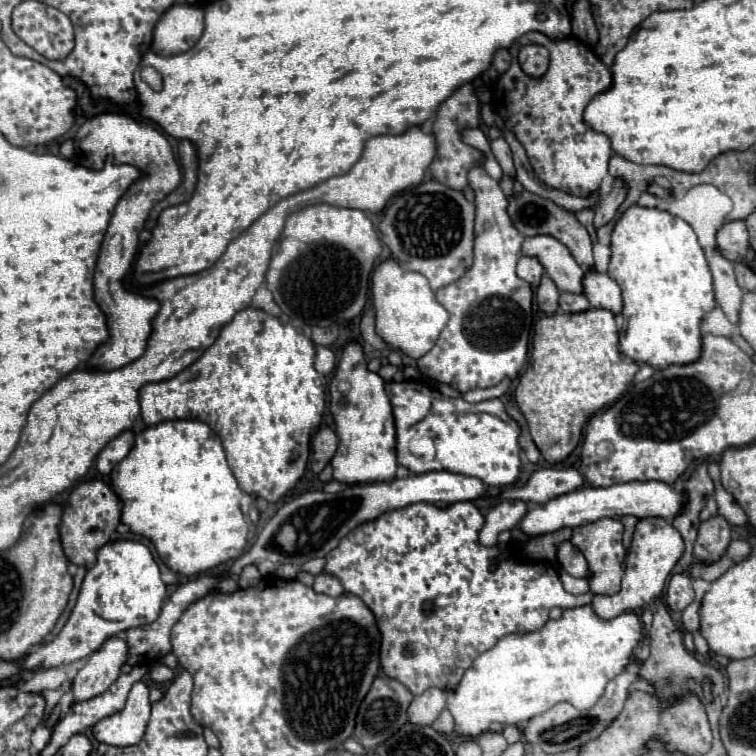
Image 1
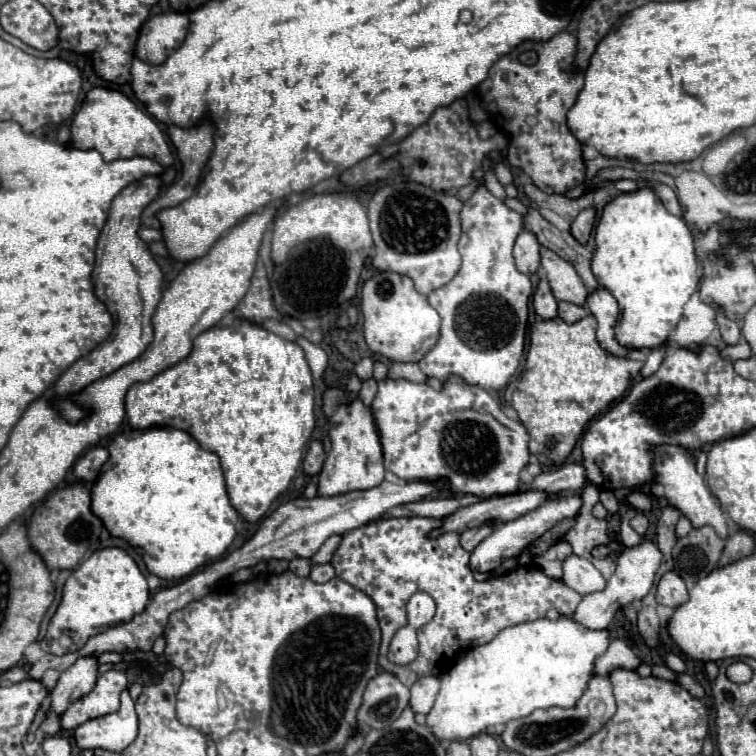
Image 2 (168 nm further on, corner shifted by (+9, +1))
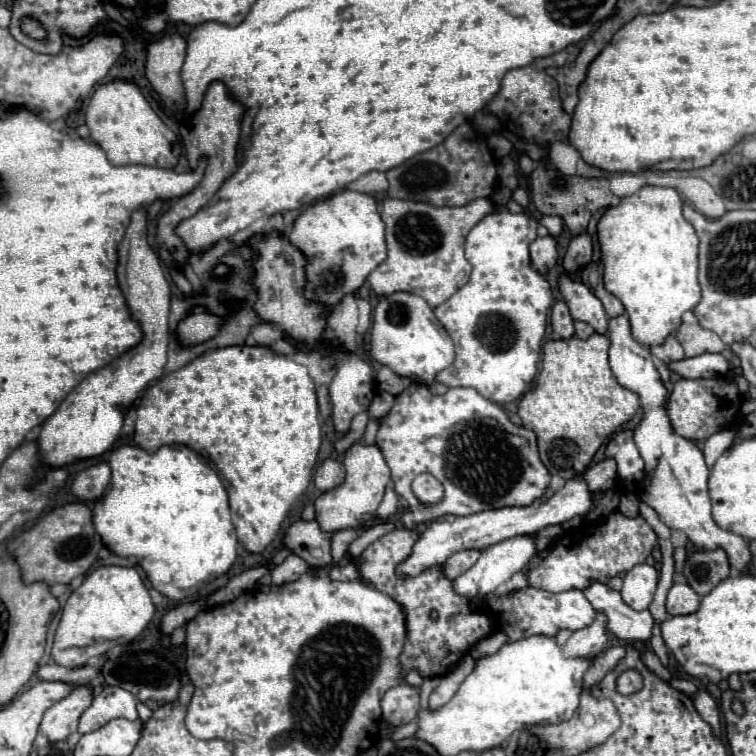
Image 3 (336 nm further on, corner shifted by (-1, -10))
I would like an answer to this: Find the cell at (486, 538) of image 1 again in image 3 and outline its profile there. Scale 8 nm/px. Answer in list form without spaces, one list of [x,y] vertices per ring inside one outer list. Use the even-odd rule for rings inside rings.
[[[474,549],[474,551],[458,551],[454,555],[450,555],[446,559],[446,563],[440,567],[440,571],[448,577],[448,579],[456,579],[458,575],[462,575],[464,571],[468,571],[476,559],[480,557],[480,553]]]

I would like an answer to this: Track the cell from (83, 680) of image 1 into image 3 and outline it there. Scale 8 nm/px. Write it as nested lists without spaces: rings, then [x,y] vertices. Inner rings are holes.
[[[76,687],[68,697],[54,703],[40,723],[40,733],[48,737],[50,743],[58,743],[68,739],[78,727],[80,715],[90,707],[92,691],[88,687]]]

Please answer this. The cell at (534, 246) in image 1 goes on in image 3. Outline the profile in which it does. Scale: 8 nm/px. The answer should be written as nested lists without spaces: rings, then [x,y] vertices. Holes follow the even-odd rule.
[[[564,275],[560,279],[560,291],[576,321],[584,321],[584,323],[592,325],[596,333],[606,335],[608,315],[600,303],[600,299],[596,295],[592,295],[592,291],[584,283],[574,281],[568,275]]]

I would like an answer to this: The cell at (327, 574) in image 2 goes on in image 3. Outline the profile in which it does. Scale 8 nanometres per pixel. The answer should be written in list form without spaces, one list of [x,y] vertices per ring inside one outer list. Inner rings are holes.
[[[346,563],[346,565],[332,565],[330,567],[330,577],[336,581],[354,581],[358,579],[358,569],[354,563]]]

